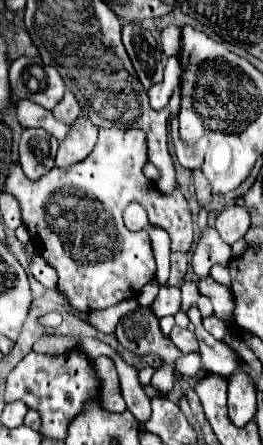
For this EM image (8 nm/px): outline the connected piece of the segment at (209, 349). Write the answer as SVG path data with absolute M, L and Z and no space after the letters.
M193 306L189 310L189 320L195 324L195 336L199 340L199 350L203 356L203 368L207 368L213 374L221 374L227 378L239 366L237 354L223 340L215 340L201 326L201 312L197 306Z

